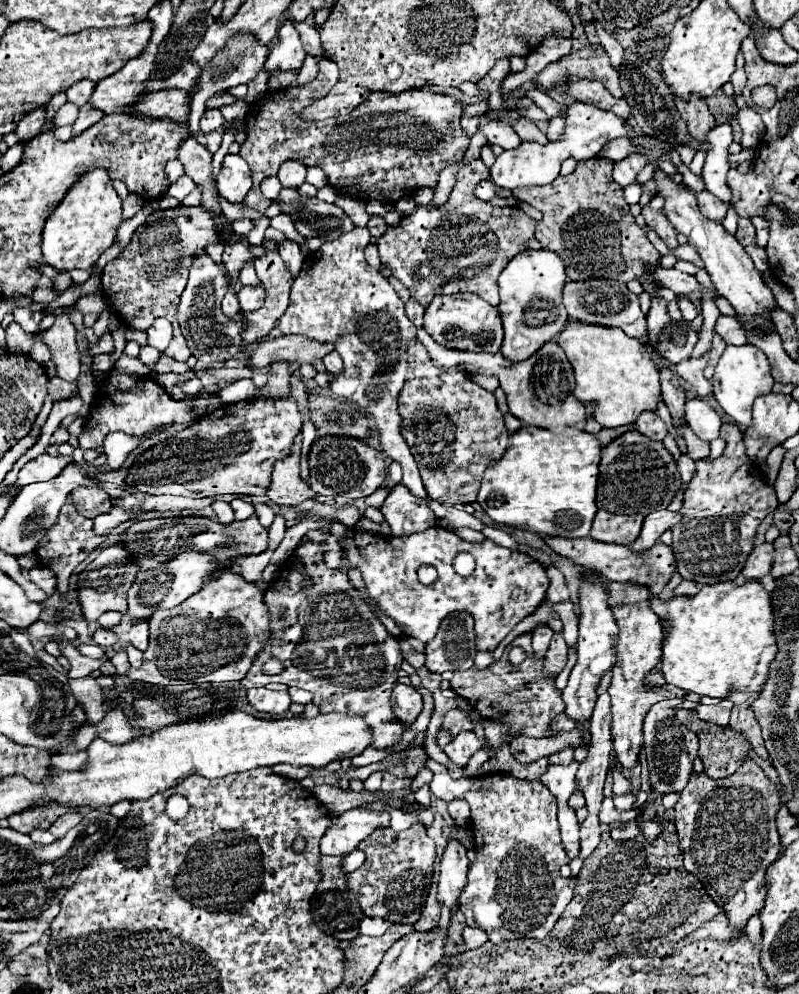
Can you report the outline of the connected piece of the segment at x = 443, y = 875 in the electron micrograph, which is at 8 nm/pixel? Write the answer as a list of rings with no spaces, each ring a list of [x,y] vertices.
[[[451,838],[441,856],[441,870],[439,870],[439,902],[453,908],[457,906],[457,898],[465,888],[465,876],[469,870],[467,850],[465,846]]]

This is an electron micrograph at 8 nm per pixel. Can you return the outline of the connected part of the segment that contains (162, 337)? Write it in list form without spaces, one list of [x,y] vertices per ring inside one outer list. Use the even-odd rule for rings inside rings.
[[[157,318],[153,326],[147,330],[147,334],[149,334],[149,346],[155,346],[159,352],[163,352],[173,338],[173,328],[165,318]]]

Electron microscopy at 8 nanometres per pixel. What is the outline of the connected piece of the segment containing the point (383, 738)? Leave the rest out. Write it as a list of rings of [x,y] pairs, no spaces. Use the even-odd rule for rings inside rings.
[[[311,542],[295,552],[305,564],[305,572],[313,578],[311,592],[301,590],[301,574],[293,564],[283,564],[281,578],[265,592],[265,602],[275,618],[273,638],[269,638],[269,646],[261,650],[261,656],[253,664],[253,686],[279,682],[309,690],[319,712],[361,716],[371,728],[371,746],[389,750],[399,744],[405,732],[405,724],[395,718],[389,702],[399,678],[397,670],[403,664],[399,642],[385,630],[361,592],[351,586],[349,578],[341,570],[331,570],[323,564],[323,552],[323,544]],[[281,608],[287,610],[285,620],[281,620]],[[271,658],[279,660],[285,670],[275,676],[263,676],[263,672],[257,670],[257,664]]]

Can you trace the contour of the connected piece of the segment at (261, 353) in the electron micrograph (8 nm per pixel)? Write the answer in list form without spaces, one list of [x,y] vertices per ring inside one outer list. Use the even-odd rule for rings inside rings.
[[[277,336],[277,338],[263,338],[251,350],[247,362],[255,370],[269,368],[275,360],[283,362],[297,362],[297,364],[313,364],[313,360],[321,360],[329,354],[333,346],[321,344],[317,340],[309,340],[305,336]]]

